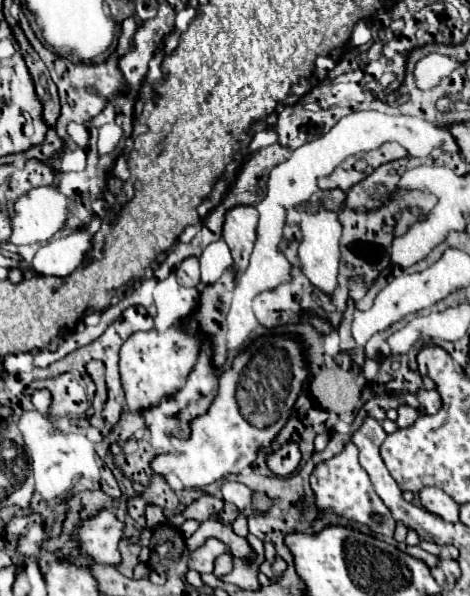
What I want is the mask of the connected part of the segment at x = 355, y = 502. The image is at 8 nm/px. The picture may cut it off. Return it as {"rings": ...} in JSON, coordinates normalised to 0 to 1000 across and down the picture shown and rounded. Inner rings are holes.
{"rings":[[[747,742],[713,768],[700,768],[700,772],[670,782],[670,789],[662,795],[662,819],[674,832],[674,849],[683,856],[704,852],[709,859],[717,859],[730,869],[760,872],[806,896],[836,899],[840,869],[832,866],[832,859],[819,859],[819,846],[811,842],[811,836],[794,822],[785,799],[764,777],[762,753]],[[798,866],[806,866],[811,876],[798,876]]]}

